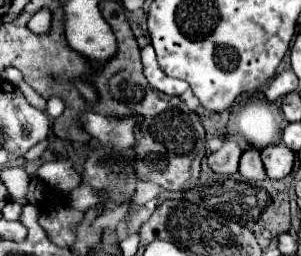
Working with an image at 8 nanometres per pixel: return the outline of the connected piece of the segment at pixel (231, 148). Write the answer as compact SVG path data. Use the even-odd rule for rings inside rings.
M226 141L224 147L208 157L208 165L218 175L234 175L238 171L238 159L242 155L242 149L236 141Z

